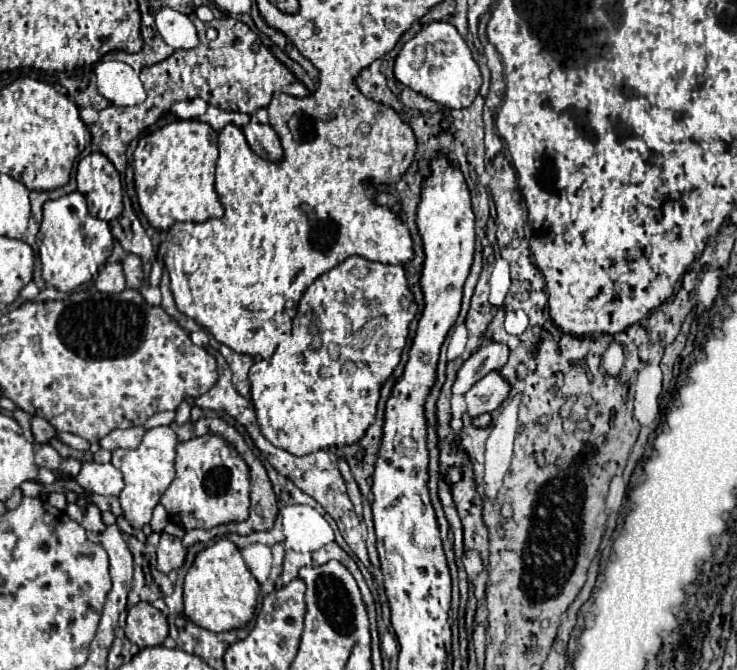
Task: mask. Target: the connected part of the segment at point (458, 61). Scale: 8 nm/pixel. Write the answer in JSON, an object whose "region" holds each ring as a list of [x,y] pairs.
{"region":[[[430,22],[422,26],[422,30],[408,40],[400,54],[396,56],[394,64],[394,76],[408,88],[428,96],[430,100],[436,100],[438,104],[450,108],[450,110],[462,110],[468,108],[474,98],[480,92],[482,76],[480,68],[472,58],[472,52],[464,38],[450,22]]]}

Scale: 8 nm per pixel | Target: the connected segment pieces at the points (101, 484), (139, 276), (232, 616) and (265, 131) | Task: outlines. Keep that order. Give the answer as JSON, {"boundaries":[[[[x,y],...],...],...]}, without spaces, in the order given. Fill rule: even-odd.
{"boundaries":[[[[84,462],[80,474],[76,476],[76,482],[94,494],[102,496],[118,496],[124,488],[122,472],[116,470],[112,464],[96,464],[96,462]]],[[[128,254],[122,262],[124,266],[124,276],[126,276],[126,286],[128,288],[134,288],[134,290],[140,290],[142,282],[144,282],[144,274],[142,274],[142,262],[138,256],[134,254]]],[[[228,538],[204,548],[184,580],[184,614],[200,628],[210,632],[226,632],[244,628],[256,612],[260,584],[250,574],[240,550]]],[[[250,122],[246,124],[244,128],[244,134],[246,134],[246,140],[250,144],[250,148],[258,154],[258,156],[266,156],[268,160],[272,162],[280,162],[282,156],[284,156],[284,150],[280,146],[280,138],[278,134],[268,126],[268,124],[256,124],[256,122]]]]}

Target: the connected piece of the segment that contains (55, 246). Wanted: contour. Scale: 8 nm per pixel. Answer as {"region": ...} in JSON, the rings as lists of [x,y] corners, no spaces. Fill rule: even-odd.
{"region":[[[72,192],[58,200],[50,200],[44,206],[44,218],[38,232],[38,250],[42,262],[42,278],[46,286],[54,286],[60,292],[72,292],[76,286],[90,282],[92,274],[108,260],[114,238],[108,222],[92,218],[82,194]]]}

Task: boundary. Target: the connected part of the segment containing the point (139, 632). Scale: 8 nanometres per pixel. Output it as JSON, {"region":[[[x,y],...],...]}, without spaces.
{"region":[[[138,602],[128,610],[126,622],[126,638],[140,646],[160,646],[168,636],[168,622],[160,610],[156,610],[150,602]]]}

